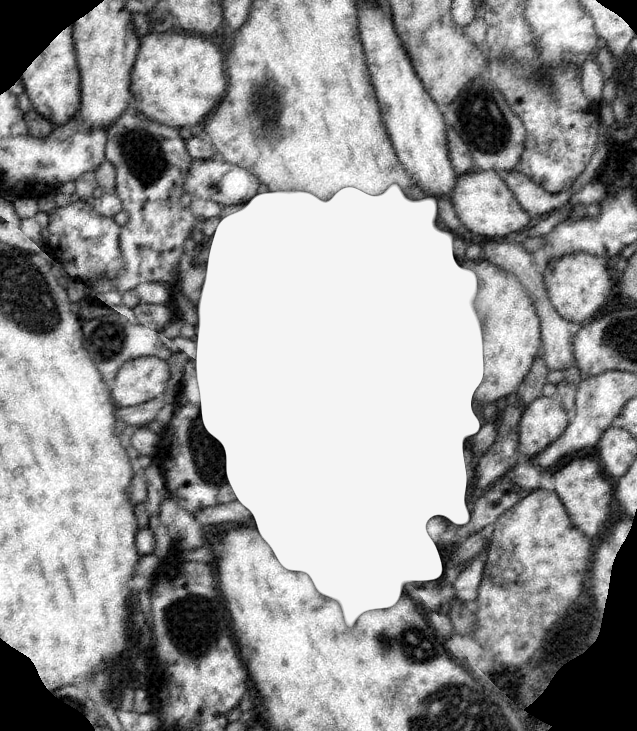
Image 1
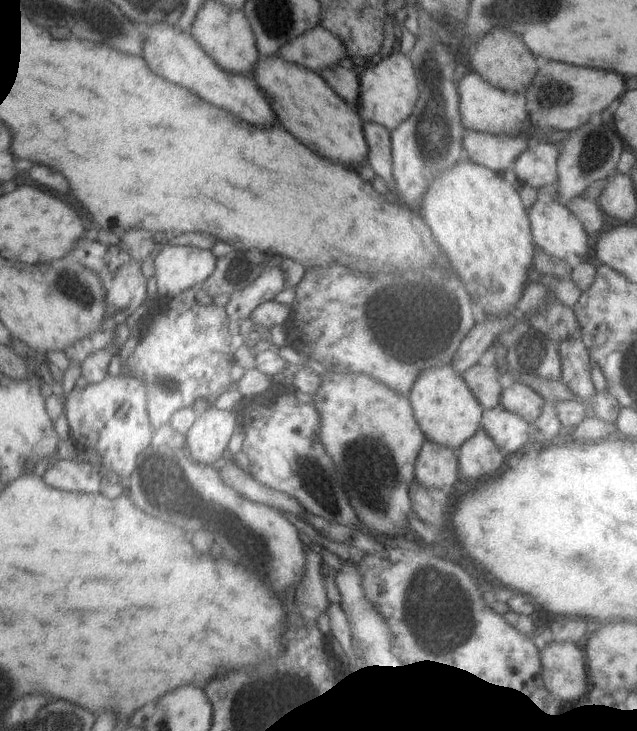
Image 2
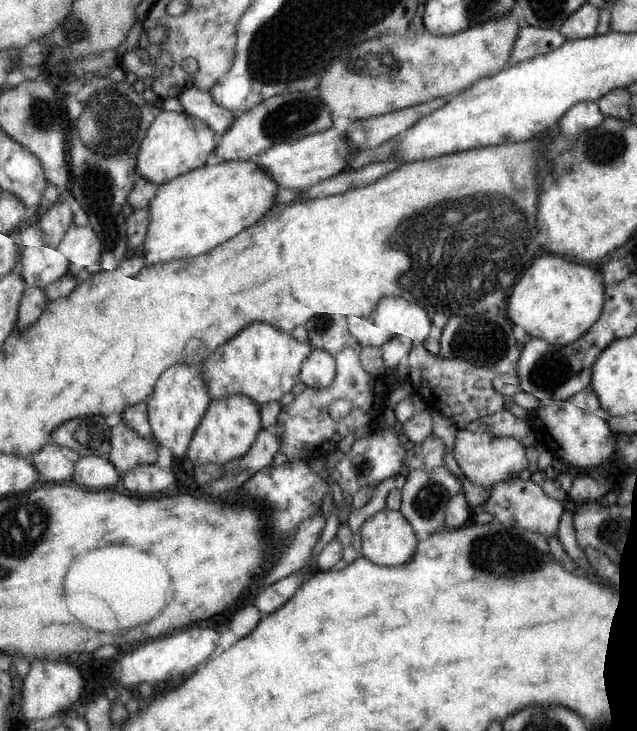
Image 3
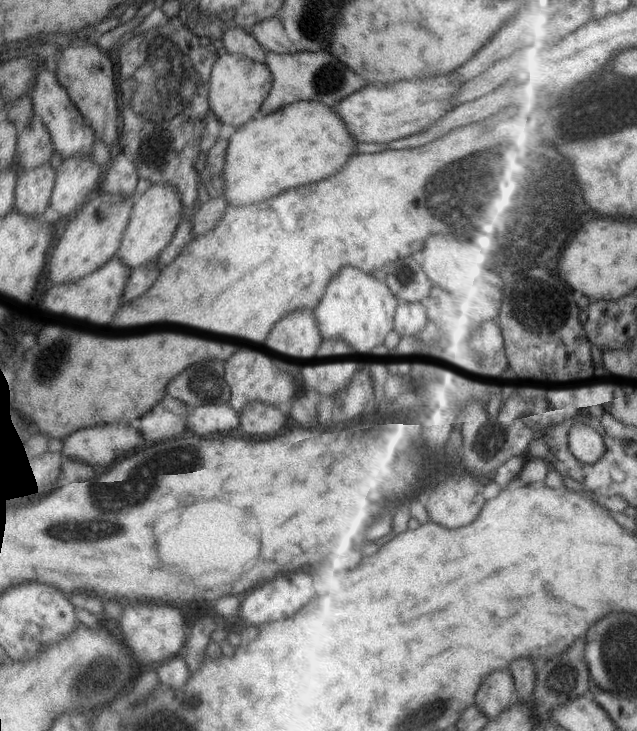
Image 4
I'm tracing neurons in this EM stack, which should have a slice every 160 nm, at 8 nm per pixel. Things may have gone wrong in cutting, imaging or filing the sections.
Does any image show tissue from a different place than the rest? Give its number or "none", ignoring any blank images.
none

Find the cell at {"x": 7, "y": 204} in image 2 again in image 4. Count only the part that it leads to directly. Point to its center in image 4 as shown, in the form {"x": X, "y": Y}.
{"x": 607, "y": 259}

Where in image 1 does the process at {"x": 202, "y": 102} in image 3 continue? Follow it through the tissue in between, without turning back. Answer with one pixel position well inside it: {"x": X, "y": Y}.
{"x": 538, "y": 203}

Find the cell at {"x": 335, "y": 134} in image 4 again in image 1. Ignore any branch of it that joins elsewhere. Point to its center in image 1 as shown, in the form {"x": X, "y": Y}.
{"x": 497, "y": 342}

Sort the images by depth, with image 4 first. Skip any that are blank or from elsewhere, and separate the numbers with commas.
4, 3, 1, 2

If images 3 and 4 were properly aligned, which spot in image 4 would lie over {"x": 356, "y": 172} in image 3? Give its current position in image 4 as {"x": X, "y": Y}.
{"x": 405, "y": 133}

